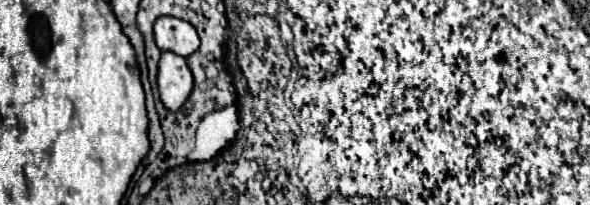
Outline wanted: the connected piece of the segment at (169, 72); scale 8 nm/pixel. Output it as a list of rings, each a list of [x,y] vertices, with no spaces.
[[[173,52],[161,54],[157,86],[163,106],[171,112],[177,112],[193,90],[193,76],[183,56]]]

